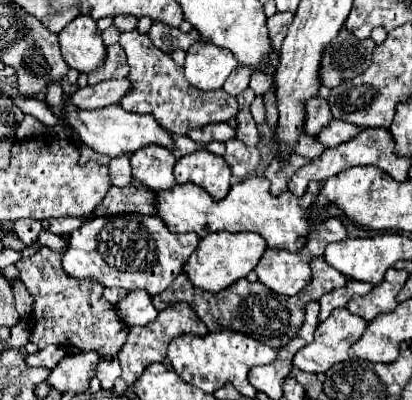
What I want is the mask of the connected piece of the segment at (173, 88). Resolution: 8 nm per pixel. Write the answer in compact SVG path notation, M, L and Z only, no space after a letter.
M125 32L119 38L119 44L123 46L127 54L129 64L129 92L117 102L123 110L139 112L139 114L153 114L161 126L165 126L171 134L187 134L191 128L201 128L205 124L213 122L227 122L237 114L237 100L229 96L225 90L211 90L203 92L199 88L193 88L185 76L183 68L173 62L173 58L159 48L153 46L147 34Z

